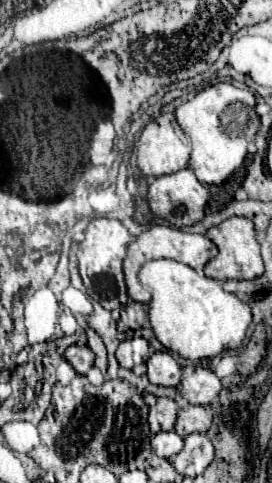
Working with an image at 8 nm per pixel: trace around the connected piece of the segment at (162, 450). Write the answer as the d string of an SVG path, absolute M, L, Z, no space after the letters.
M162 431L152 437L152 449L158 457L170 459L178 455L182 447L184 447L184 439L176 431Z

